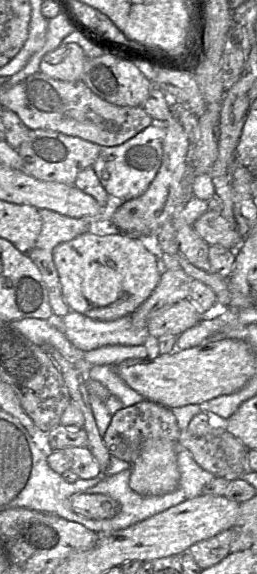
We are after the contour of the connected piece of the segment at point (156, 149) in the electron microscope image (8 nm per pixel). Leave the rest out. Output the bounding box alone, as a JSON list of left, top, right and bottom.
[92,122,164,202]

